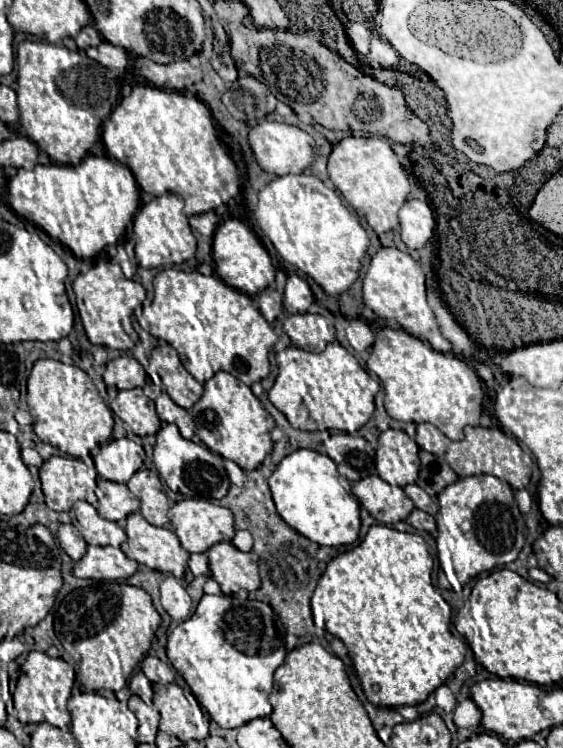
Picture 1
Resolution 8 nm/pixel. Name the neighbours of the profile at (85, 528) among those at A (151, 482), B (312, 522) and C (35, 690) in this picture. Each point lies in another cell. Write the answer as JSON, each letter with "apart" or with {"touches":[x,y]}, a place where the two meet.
{"A":"apart","B":"apart","C":"apart"}

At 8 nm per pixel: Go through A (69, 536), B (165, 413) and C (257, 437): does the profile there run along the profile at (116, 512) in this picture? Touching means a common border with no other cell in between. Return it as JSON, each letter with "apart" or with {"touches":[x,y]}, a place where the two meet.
{"A":"apart","B":"apart","C":"apart"}

